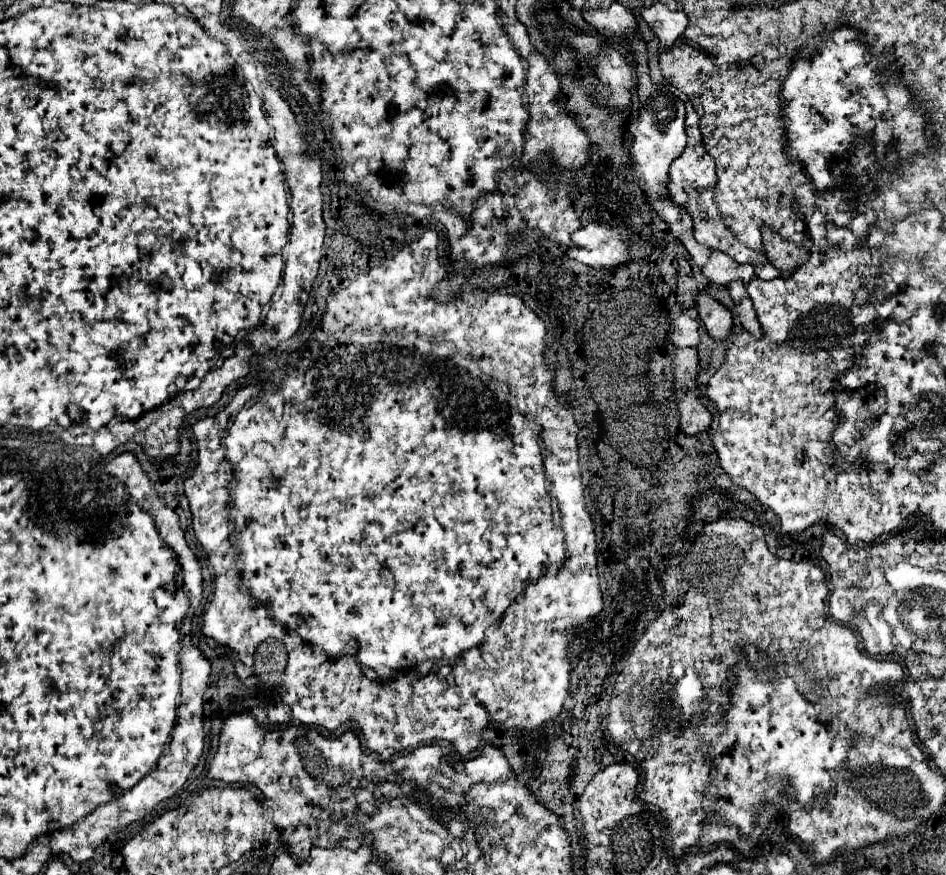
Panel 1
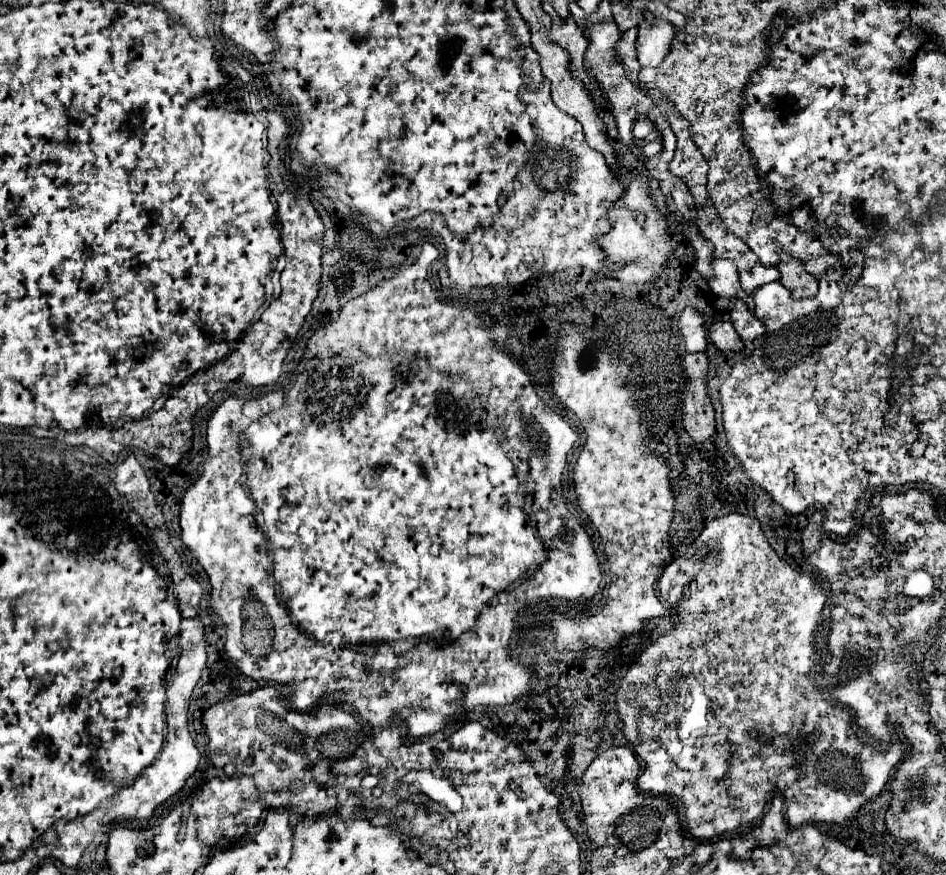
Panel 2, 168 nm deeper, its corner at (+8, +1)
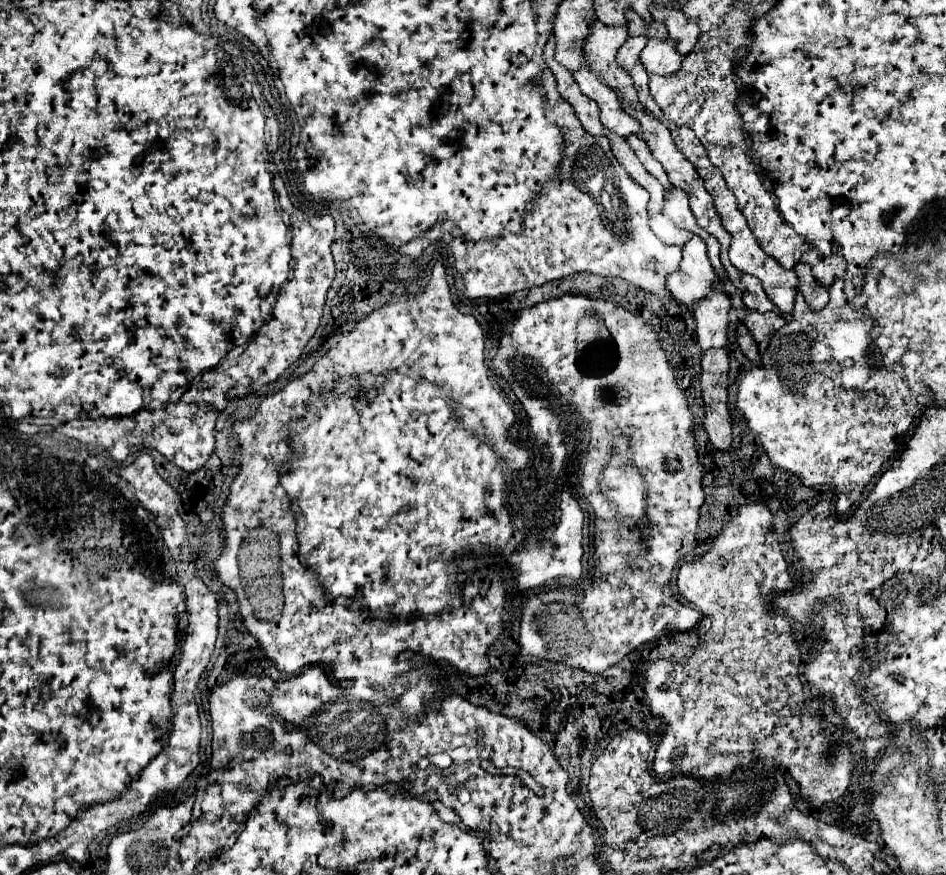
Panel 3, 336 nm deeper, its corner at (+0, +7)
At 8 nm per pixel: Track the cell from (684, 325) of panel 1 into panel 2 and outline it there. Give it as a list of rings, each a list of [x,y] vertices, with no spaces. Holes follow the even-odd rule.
[[[686,307],[680,315],[680,331],[686,339],[688,353],[702,353],[708,347],[706,341],[706,329],[704,329],[704,317],[698,309]]]

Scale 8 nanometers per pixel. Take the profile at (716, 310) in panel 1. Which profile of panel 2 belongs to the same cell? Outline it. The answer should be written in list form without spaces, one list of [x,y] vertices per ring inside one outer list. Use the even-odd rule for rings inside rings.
[[[718,318],[710,327],[710,339],[720,351],[742,351],[744,343],[740,341],[730,321]]]

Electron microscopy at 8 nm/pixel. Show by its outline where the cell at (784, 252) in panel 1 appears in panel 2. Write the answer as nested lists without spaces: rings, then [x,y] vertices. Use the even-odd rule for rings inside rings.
[[[782,255],[780,263],[778,263],[778,271],[782,273],[780,283],[786,285],[794,299],[802,299],[802,297],[814,297],[818,291],[818,281],[808,275],[804,271],[804,263],[800,263],[798,259],[794,259],[792,255]]]

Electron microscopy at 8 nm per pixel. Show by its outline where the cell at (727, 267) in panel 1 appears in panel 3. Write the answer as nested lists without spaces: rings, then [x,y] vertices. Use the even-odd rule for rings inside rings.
[[[740,275],[740,281],[744,285],[744,293],[742,293],[742,301],[748,309],[756,309],[760,313],[768,313],[768,311],[774,311],[774,313],[780,313],[778,307],[766,297],[760,281],[756,277],[748,277],[748,275]]]

